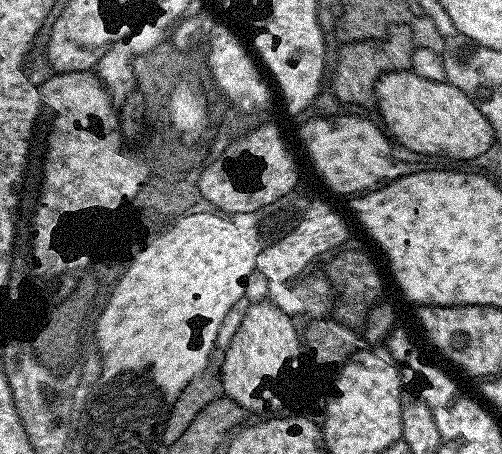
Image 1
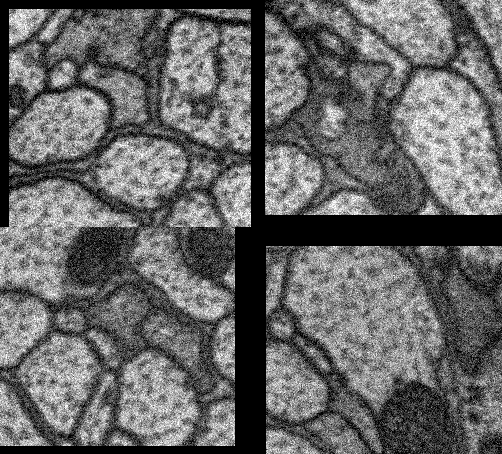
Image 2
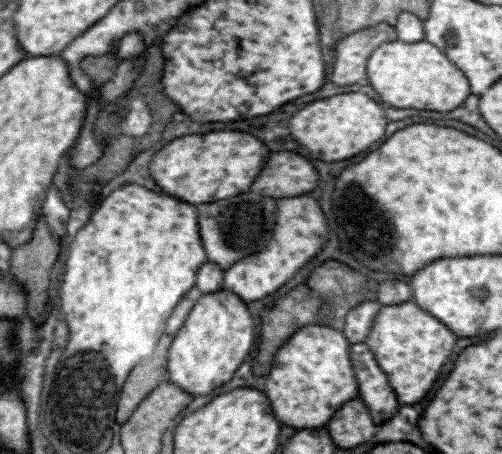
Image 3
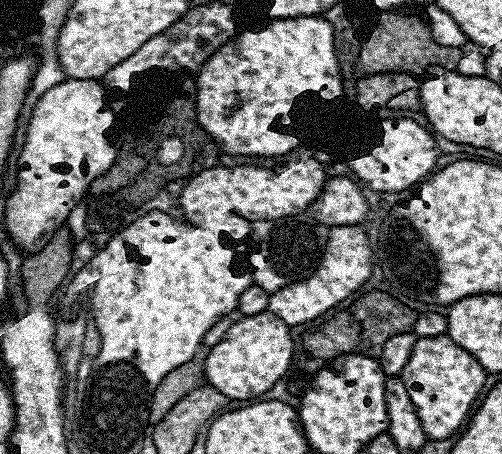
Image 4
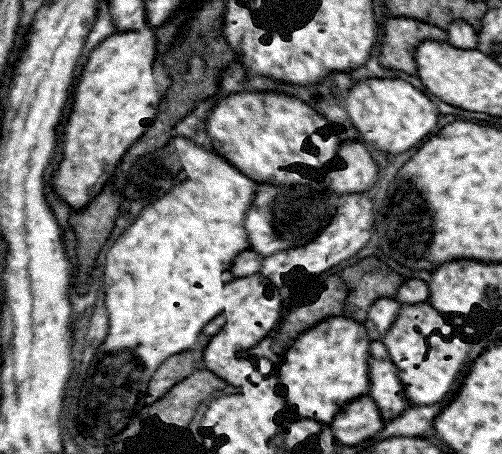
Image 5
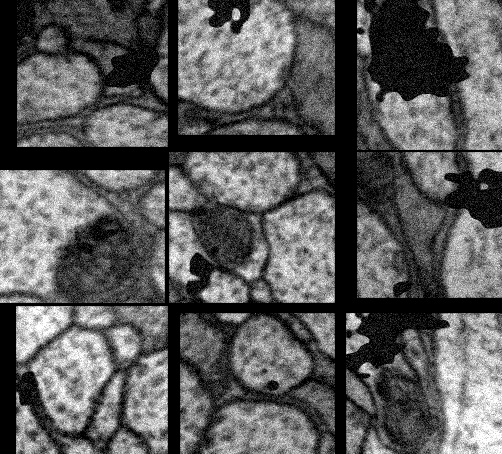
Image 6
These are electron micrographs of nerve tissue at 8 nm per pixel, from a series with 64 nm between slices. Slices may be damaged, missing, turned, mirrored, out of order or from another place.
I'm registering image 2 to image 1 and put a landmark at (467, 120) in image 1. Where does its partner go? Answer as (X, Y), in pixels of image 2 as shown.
(33, 125)

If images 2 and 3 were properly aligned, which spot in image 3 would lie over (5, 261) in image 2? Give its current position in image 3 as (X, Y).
(454, 223)

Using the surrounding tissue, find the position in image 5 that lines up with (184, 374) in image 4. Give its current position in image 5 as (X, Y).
(184, 359)

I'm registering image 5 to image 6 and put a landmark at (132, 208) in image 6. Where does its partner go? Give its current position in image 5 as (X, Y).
(386, 173)

